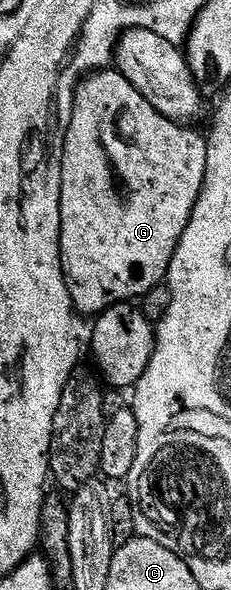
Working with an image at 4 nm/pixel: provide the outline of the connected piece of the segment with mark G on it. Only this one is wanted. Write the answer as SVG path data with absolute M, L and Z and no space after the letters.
M99 70L90 73L79 83L74 91L74 109L70 125L62 140L62 201L60 202L60 214L62 215L62 233L60 234L60 246L62 247L62 273L66 279L68 294L74 303L75 313L82 312L89 318L97 317L105 308L111 308L119 302L134 302L148 294L148 290L159 287L167 279L170 271L170 263L176 254L176 246L192 218L192 210L200 198L200 190L204 182L204 174L208 166L208 150L206 149L207 137L197 132L197 127L177 124L164 114L160 114L116 70Z

